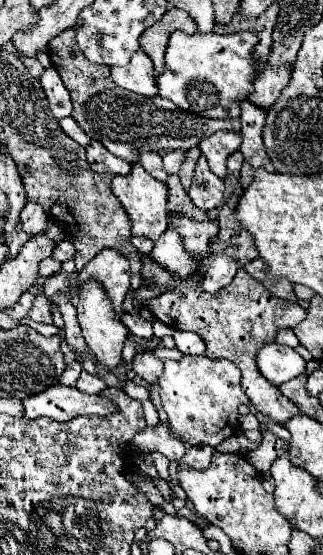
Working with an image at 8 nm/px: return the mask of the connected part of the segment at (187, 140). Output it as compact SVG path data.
M68 28L48 46L50 60L58 74L62 76L64 86L68 88L74 110L72 118L80 128L94 140L102 142L114 156L126 160L128 164L140 162L144 152L166 152L178 148L194 148L200 140L212 136L212 132L224 128L240 130L240 120L210 120L196 114L184 112L166 98L144 98L132 94L110 80L110 68L92 64L76 44L76 30Z

